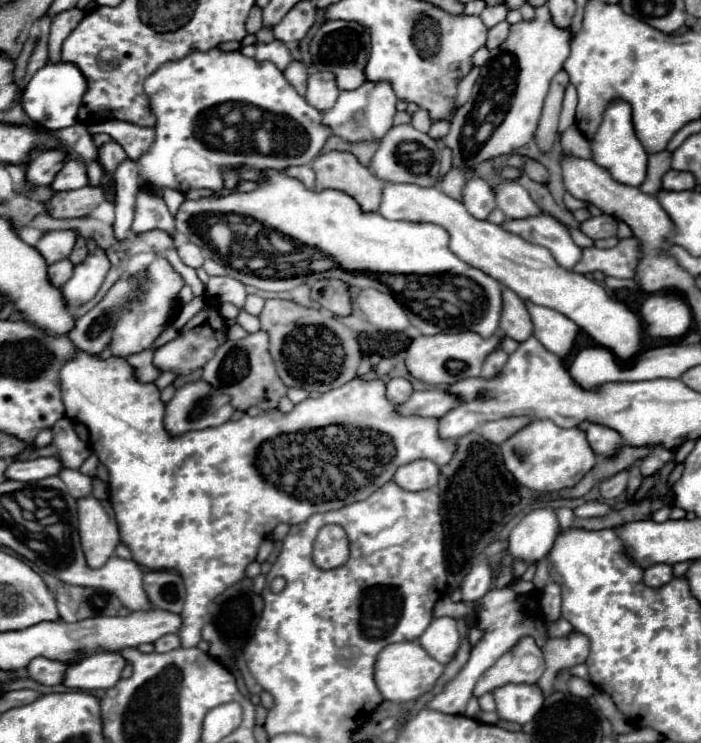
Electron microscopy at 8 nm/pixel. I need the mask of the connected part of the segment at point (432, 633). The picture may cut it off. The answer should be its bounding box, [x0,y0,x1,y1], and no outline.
[419,616,459,664]

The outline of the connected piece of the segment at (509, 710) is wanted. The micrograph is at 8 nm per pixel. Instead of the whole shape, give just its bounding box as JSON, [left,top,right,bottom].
[491,684,545,724]

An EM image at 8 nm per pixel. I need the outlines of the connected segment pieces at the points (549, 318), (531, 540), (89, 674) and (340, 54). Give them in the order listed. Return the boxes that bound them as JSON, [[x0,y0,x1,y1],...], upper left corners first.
[[525,300,577,358],[507,508,559,564],[63,652,127,690],[309,20,369,90]]

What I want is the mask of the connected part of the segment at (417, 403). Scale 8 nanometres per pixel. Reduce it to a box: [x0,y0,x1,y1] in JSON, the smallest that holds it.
[399,388,461,418]

